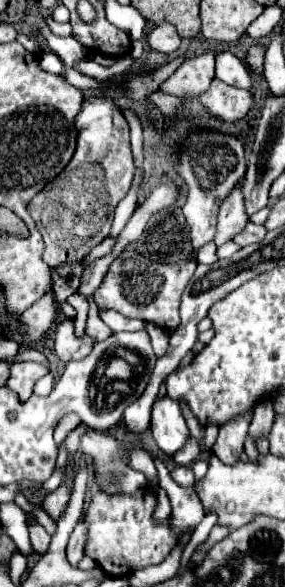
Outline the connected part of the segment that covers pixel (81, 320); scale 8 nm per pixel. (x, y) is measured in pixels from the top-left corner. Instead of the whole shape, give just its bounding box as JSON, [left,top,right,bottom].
[67,292,89,336]

